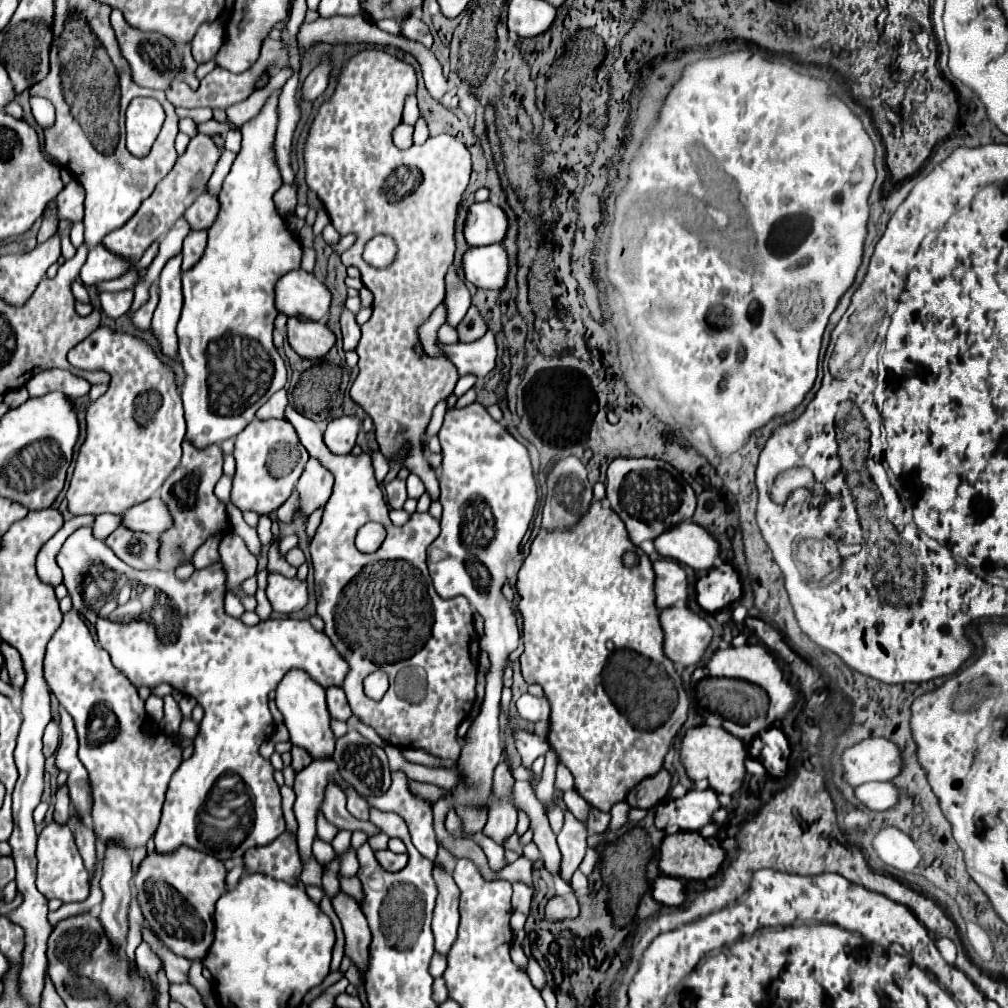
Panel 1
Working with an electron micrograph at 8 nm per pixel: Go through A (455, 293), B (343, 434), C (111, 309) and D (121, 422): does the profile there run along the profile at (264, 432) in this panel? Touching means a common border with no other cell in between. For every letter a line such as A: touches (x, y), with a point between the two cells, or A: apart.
A: apart
B: apart
C: apart
D: apart

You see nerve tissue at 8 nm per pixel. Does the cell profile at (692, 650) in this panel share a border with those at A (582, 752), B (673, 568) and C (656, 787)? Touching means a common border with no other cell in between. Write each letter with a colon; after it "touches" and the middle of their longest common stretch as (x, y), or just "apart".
A: touches (663, 644)
B: touches (672, 606)
C: apart

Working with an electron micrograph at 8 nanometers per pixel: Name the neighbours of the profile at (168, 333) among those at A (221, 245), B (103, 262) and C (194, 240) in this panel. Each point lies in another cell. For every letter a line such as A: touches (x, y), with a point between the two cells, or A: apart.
A: touches (180, 314)
B: apart
C: touches (181, 262)

